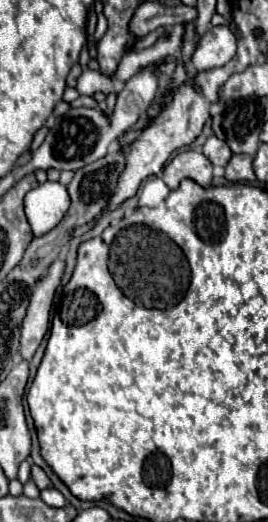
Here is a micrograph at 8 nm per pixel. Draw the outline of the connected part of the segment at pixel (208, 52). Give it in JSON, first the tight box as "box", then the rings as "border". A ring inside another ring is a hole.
{"box":[193,25,237,71],"border":[[[227,25],[211,27],[197,41],[193,53],[193,65],[197,71],[221,67],[235,55],[235,49],[237,49],[237,41]]]}

